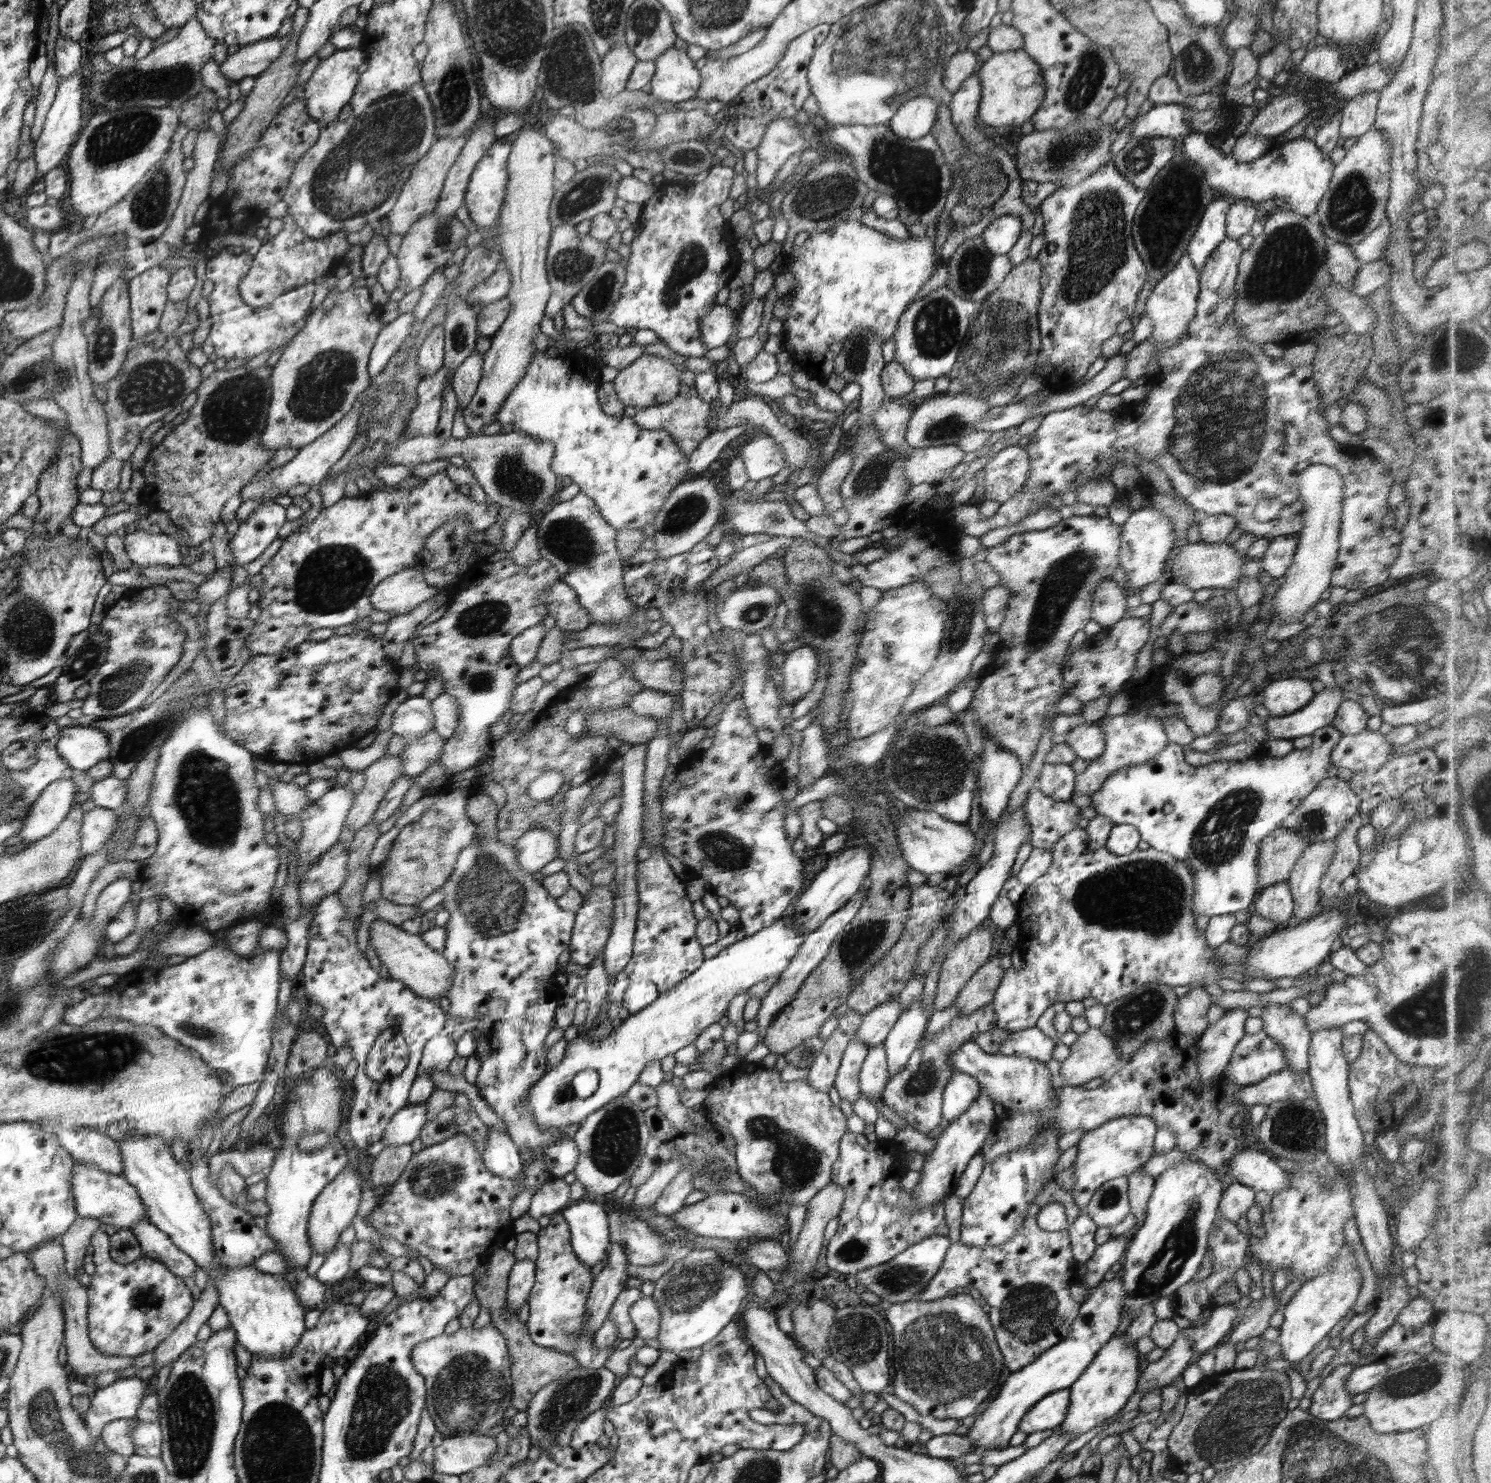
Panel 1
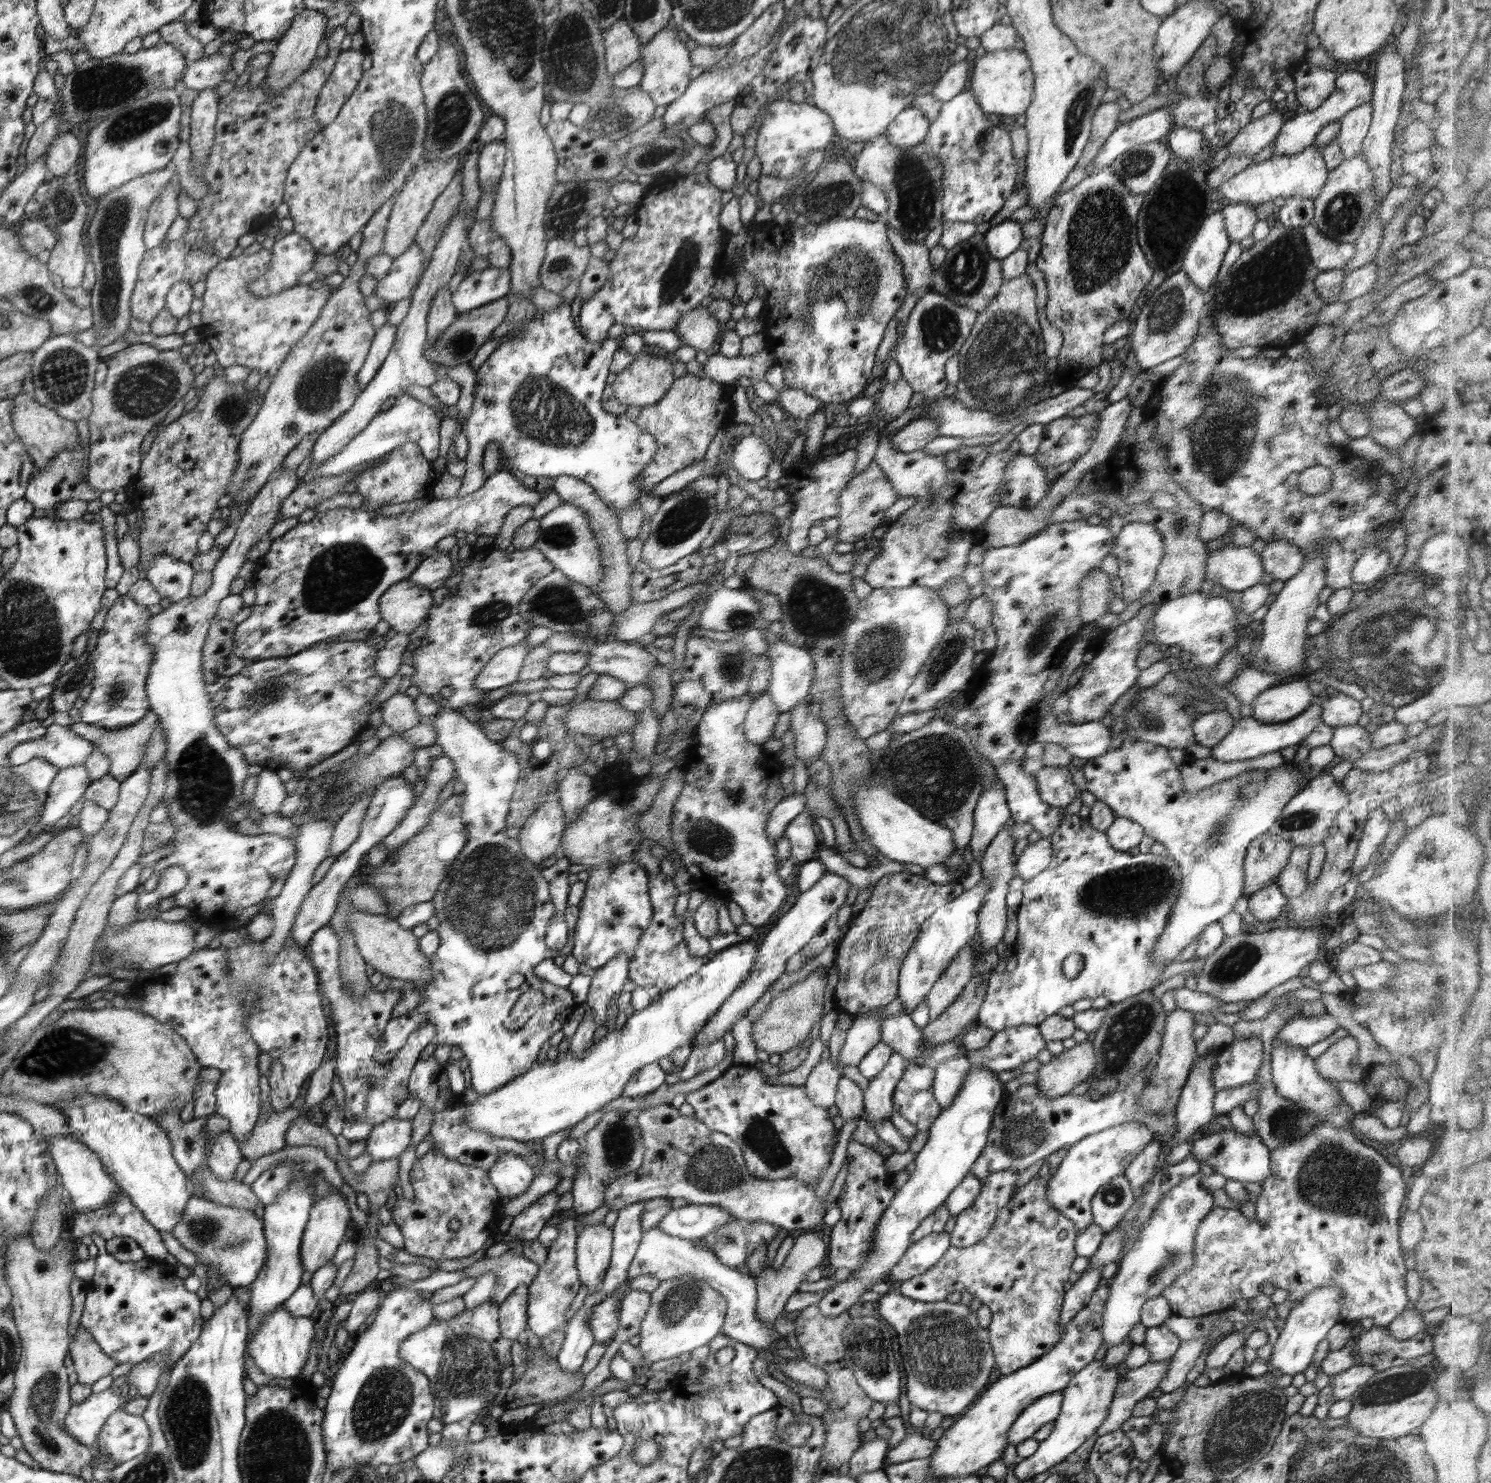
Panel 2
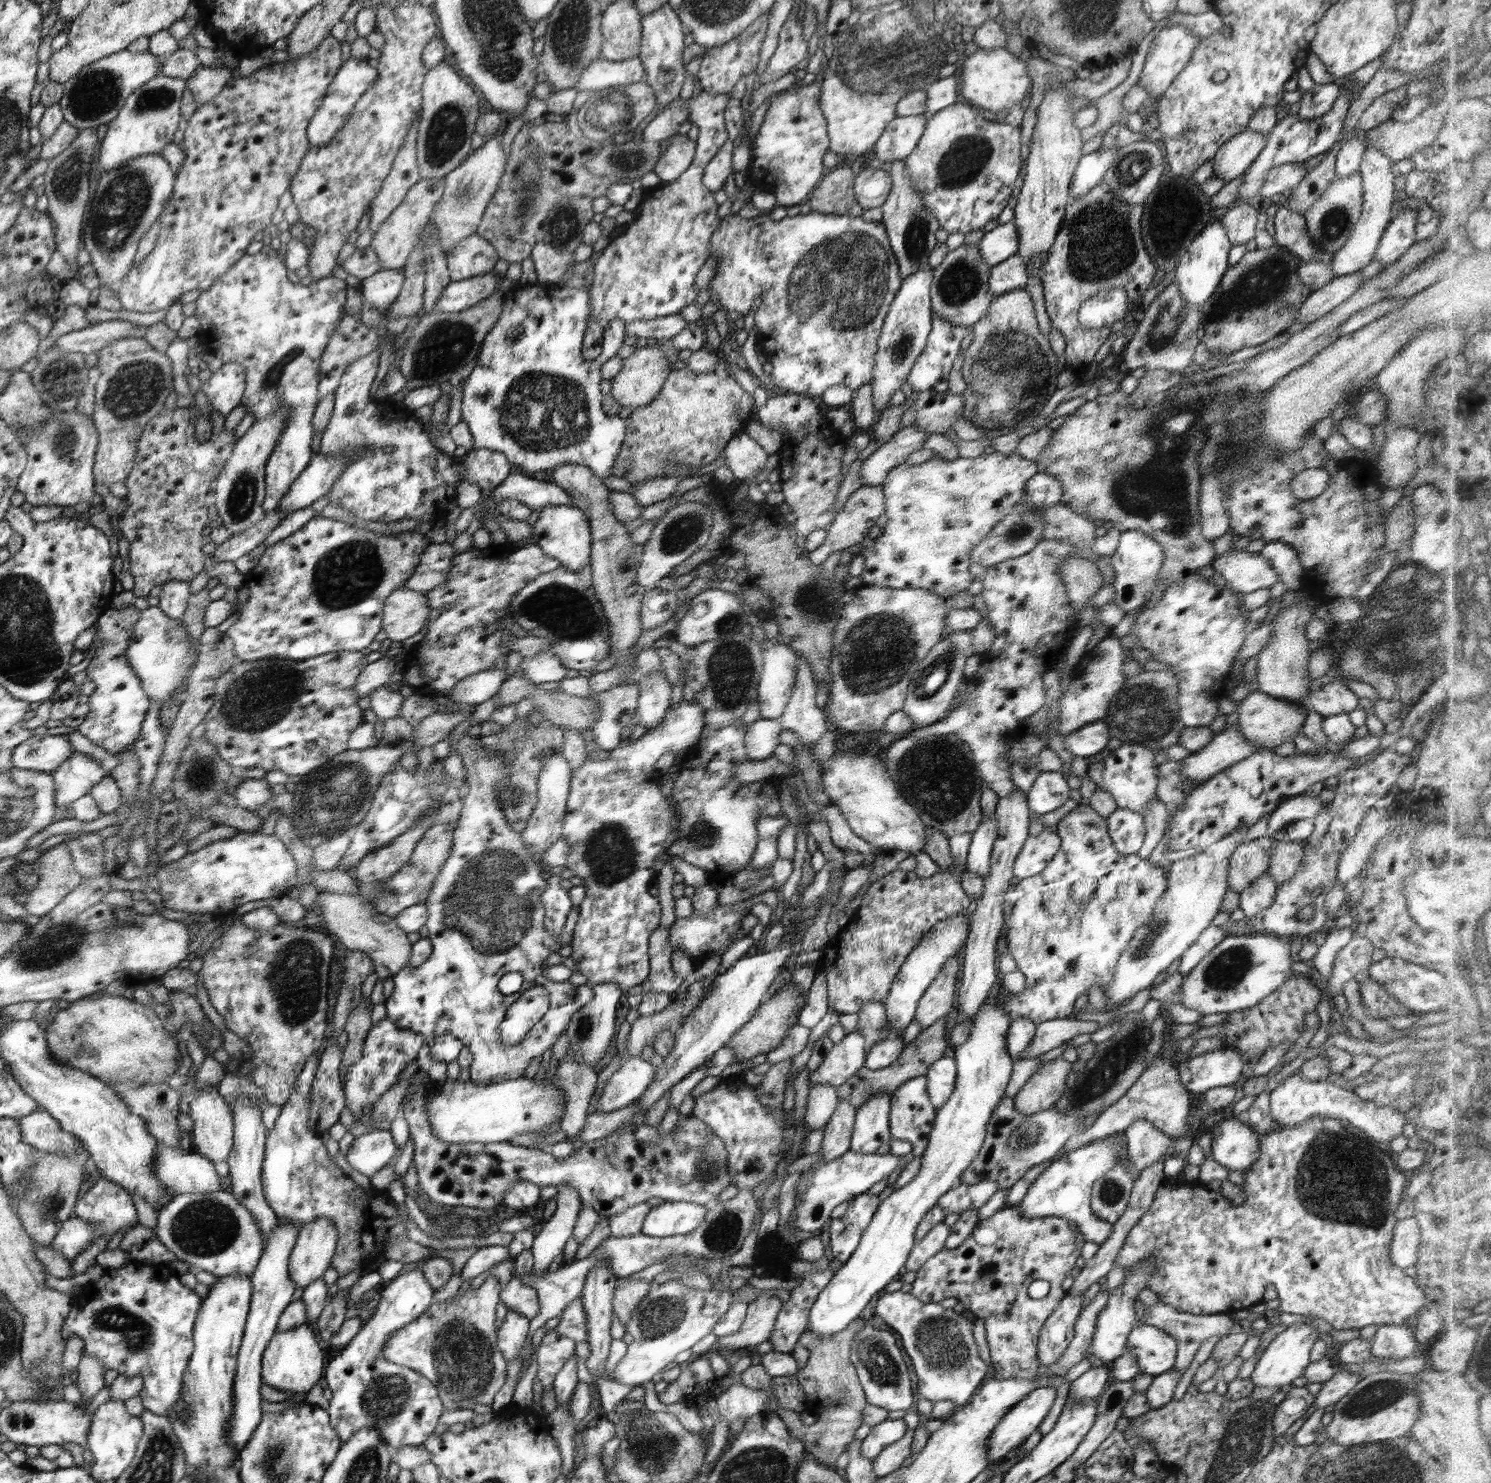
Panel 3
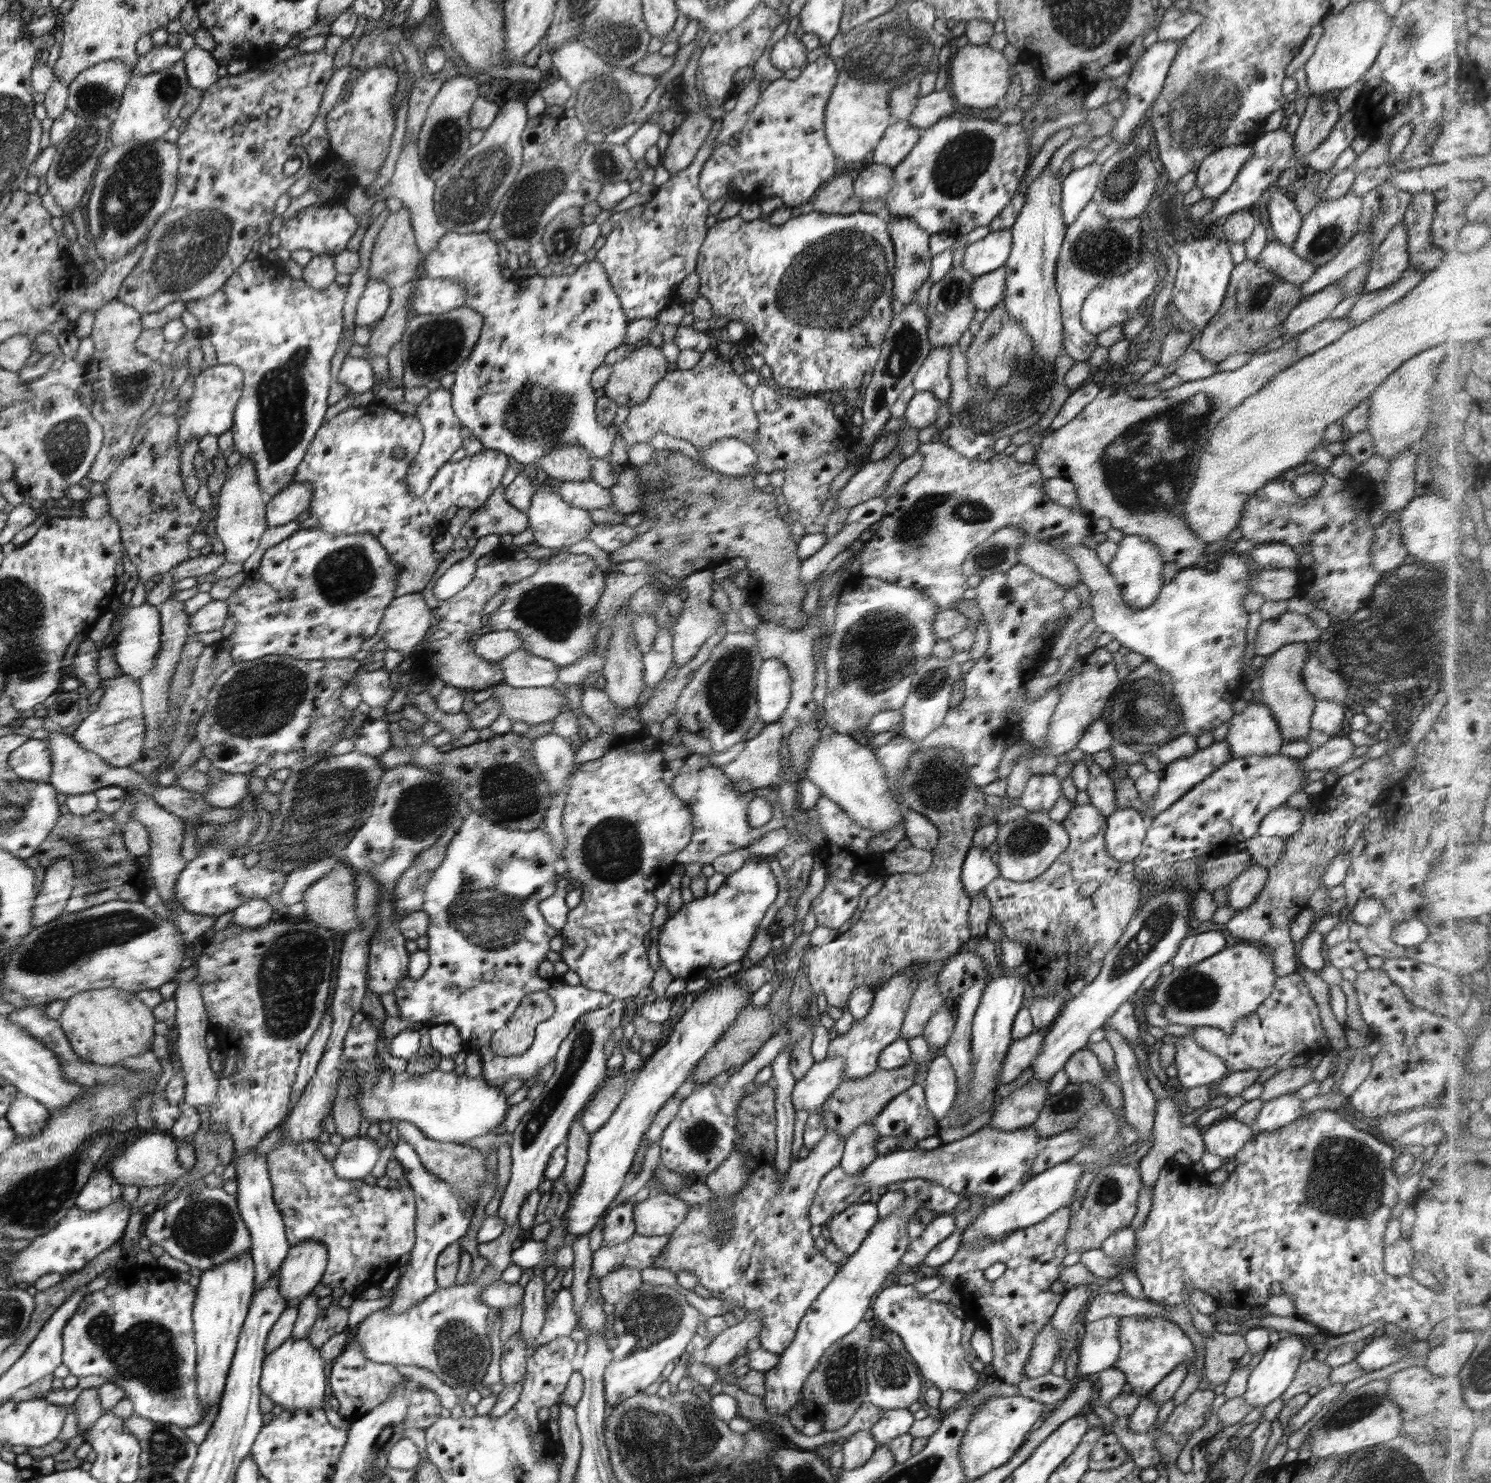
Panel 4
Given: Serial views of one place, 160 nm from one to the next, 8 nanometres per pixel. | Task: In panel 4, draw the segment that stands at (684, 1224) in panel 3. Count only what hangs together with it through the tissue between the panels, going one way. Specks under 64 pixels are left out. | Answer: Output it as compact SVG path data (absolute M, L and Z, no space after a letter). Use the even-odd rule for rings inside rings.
M650 1193L648 1199L634 1205L635 1234L662 1236L670 1234L686 1218L691 1205L677 1195Z

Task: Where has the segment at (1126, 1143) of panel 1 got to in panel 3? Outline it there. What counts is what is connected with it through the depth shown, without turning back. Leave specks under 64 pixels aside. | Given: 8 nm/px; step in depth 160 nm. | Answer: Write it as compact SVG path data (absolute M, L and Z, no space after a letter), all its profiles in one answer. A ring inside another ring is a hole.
M1114 1135L1085 1144L1082 1148L1068 1152L1061 1159L1052 1162L1036 1181L1032 1183L1024 1199L1016 1204L1017 1209L1030 1218L1058 1216L1064 1220L1075 1222L1080 1234L1086 1242L1101 1245L1112 1232L1113 1225L1093 1213L1091 1207L1091 1188L1112 1168L1118 1165Z

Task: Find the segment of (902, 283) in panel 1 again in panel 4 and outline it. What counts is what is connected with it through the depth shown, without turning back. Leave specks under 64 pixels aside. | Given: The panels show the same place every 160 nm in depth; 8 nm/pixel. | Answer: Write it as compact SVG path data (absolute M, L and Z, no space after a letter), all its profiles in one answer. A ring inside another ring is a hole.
M810 212L802 216L791 217L782 225L774 225L768 220L756 219L747 221L740 215L720 219L707 230L699 250L695 272L700 277L699 294L711 304L714 318L726 316L731 320L740 320L745 326L745 338L756 353L764 358L772 372L770 383L776 387L792 388L806 394L814 392L834 392L837 390L857 389L862 378L876 366L881 355L886 332L893 319L893 272L895 252L889 233L888 223L877 215L856 212L840 214L820 214Z

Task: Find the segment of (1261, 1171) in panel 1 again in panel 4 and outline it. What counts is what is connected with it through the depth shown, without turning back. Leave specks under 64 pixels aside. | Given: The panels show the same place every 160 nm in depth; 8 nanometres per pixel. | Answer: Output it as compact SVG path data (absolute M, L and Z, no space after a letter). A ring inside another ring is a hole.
M1224 1116L1202 1129L1205 1148L1210 1154L1219 1156L1221 1160L1234 1160L1255 1134L1256 1131L1251 1126L1232 1116L1228 1118Z

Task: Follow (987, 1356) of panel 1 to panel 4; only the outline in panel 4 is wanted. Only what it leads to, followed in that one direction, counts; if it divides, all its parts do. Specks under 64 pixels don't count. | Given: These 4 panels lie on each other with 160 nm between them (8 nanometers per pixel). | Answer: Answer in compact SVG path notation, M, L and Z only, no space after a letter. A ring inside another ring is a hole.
M897 1283L882 1288L872 1308L876 1310L876 1318L903 1340L922 1378L938 1390L959 1390L968 1394L981 1385L978 1381L983 1376L981 1370L979 1366L967 1362L967 1352L962 1346L965 1318L954 1315L947 1304L927 1300L912 1285Z

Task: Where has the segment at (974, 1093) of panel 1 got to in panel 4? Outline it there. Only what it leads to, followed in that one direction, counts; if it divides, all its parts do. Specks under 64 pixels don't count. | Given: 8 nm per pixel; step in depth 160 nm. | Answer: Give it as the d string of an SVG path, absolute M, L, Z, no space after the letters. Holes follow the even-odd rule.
M943 1054L930 1062L923 1088L928 1110L937 1121L942 1120L954 1106L958 1090L954 1070Z

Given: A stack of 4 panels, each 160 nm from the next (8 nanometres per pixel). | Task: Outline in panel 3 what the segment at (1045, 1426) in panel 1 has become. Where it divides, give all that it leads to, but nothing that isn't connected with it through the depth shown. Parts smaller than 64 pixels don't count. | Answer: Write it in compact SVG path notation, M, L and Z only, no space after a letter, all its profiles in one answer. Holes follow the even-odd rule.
M1040 1386L1028 1396L1025 1396L1018 1404L1015 1404L996 1425L987 1442L987 1453L992 1465L1005 1460L1012 1453L1018 1450L1021 1444L1038 1430L1038 1425L1048 1416L1050 1408L1054 1406L1056 1400L1057 1386Z

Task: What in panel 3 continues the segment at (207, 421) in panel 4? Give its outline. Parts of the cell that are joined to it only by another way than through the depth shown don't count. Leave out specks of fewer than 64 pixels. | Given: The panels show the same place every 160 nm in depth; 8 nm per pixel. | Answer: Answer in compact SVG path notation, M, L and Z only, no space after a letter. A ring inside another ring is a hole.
M240 363L223 364L218 371L203 375L201 389L216 412L226 416L240 406L246 394L247 368Z

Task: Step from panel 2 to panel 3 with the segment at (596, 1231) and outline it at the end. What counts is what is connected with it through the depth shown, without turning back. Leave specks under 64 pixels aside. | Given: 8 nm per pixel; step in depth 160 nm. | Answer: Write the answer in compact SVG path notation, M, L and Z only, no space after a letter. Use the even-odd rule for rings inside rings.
M598 1263L587 1272L585 1276L584 1286L580 1299L583 1303L583 1308L587 1314L587 1325L589 1337L588 1341L591 1344L591 1353L586 1358L586 1366L589 1372L596 1378L597 1376L604 1376L606 1368L606 1359L610 1352L610 1343L612 1335L610 1335L610 1326L612 1326L612 1313L613 1313L613 1299L615 1286L617 1285L618 1278L611 1271L611 1268L606 1263Z

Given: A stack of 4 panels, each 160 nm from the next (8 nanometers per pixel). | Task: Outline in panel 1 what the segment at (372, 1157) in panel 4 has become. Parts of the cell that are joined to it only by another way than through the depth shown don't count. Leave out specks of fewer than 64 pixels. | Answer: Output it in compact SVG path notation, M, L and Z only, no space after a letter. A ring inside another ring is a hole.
M426 1103L412 1106L409 1104L398 1111L387 1124L382 1141L385 1146L411 1144L420 1136L420 1131L427 1121Z

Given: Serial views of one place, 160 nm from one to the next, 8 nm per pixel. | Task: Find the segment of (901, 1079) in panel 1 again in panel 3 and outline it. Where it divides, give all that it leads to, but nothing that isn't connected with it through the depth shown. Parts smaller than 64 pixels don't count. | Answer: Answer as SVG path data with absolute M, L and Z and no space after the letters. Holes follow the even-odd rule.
M918 1076L904 1082L890 1096L889 1129L891 1136L912 1143L911 1155L916 1158L927 1148L928 1137L933 1129L937 1108L932 1106L926 1092L926 1076Z

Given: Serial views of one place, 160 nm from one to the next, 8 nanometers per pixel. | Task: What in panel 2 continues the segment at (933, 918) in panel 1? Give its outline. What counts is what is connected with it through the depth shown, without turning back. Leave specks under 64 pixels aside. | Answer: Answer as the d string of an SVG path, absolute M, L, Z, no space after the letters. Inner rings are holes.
M908 870L887 874L874 885L872 895L866 905L852 919L842 939L837 941L836 959L833 966L839 970L838 983L834 997L834 1008L838 1013L850 1013L852 1016L864 1015L871 1008L885 1007L897 998L899 970L908 951L914 944L916 935L925 920L941 906L952 902L963 893L960 882L934 884L922 874L912 874Z

